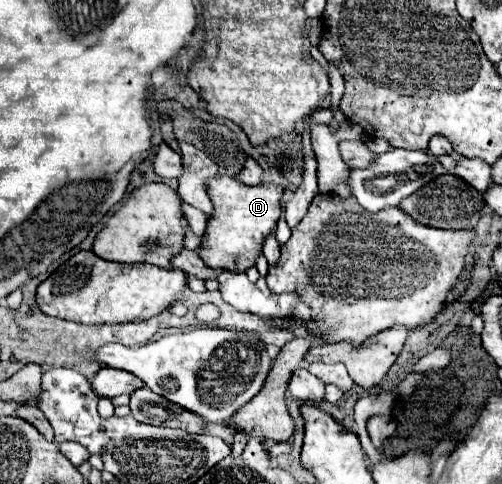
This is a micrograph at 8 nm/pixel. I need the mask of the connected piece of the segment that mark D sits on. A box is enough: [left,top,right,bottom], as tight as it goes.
[197,176,283,272]

